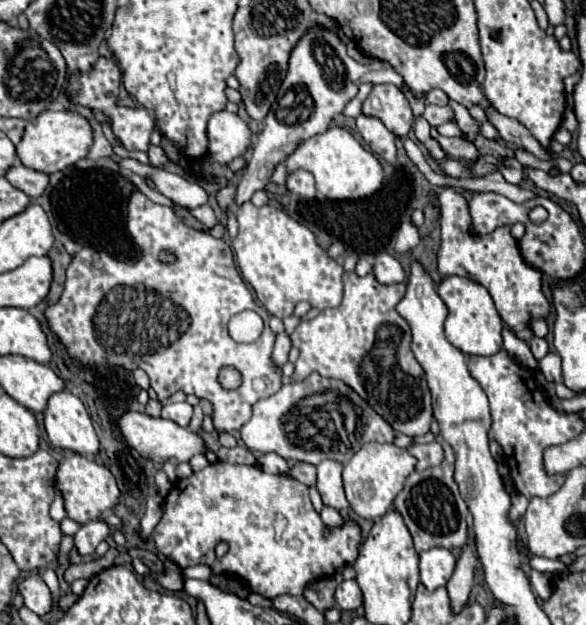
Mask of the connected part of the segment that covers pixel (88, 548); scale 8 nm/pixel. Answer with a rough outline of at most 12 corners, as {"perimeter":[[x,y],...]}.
{"perimeter":[[98,520],[86,522],[74,534],[80,556],[94,554],[110,534]]}

